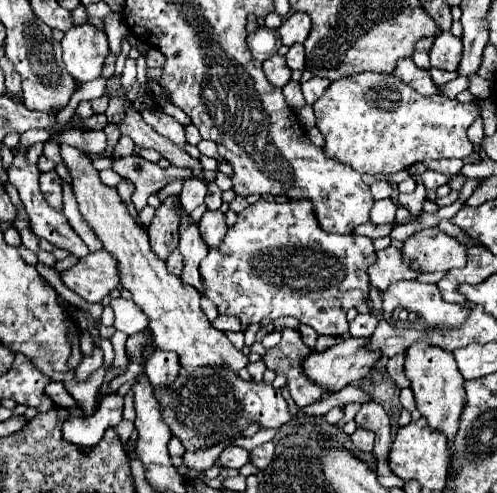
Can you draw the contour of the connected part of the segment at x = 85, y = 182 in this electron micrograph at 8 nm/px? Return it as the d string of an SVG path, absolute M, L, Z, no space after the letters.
M68 144L60 146L60 154L72 176L72 188L78 200L80 214L94 230L98 240L104 244L104 250L108 250L118 260L120 284L132 292L132 300L150 318L154 344L160 350L176 352L180 356L182 368L188 372L202 366L226 368L232 372L242 370L248 364L246 354L234 348L226 334L210 324L206 314L200 310L200 294L192 286L184 286L184 282L178 276L172 276L166 270L166 264L156 258L156 254L150 250L146 230L140 228L130 216L116 188L102 184L98 170L92 166L90 156Z

